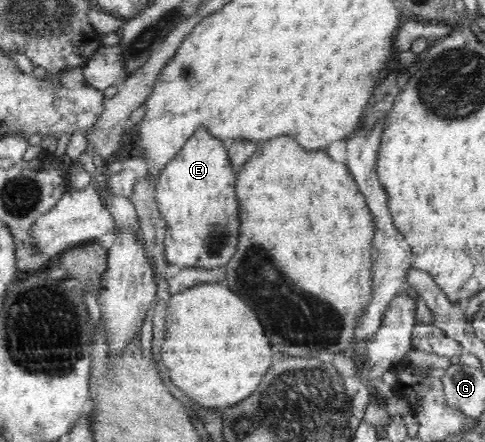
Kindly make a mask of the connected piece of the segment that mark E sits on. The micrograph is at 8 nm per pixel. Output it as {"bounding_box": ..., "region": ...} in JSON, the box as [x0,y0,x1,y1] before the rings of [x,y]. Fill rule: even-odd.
{"bounding_box":[156,126,260,269],"region":[[[204,126],[196,128],[182,149],[158,173],[156,203],[164,218],[165,258],[180,269],[214,269],[226,265],[238,245],[240,237],[240,201],[236,193],[238,170],[250,159],[260,143],[256,140],[235,139],[222,141]]]}

